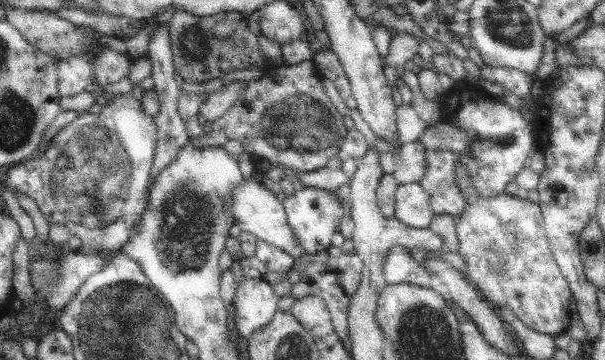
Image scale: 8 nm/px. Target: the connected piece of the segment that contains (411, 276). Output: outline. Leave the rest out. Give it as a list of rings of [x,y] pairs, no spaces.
[[[394,246],[392,252],[388,254],[383,268],[387,284],[406,283],[409,285],[414,284],[420,288],[429,288],[429,271],[412,262],[405,250],[406,248]]]

